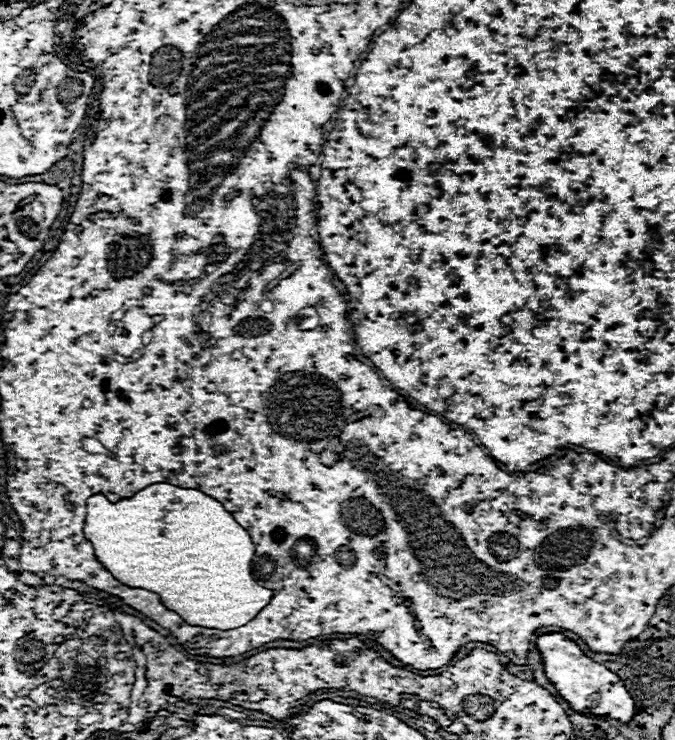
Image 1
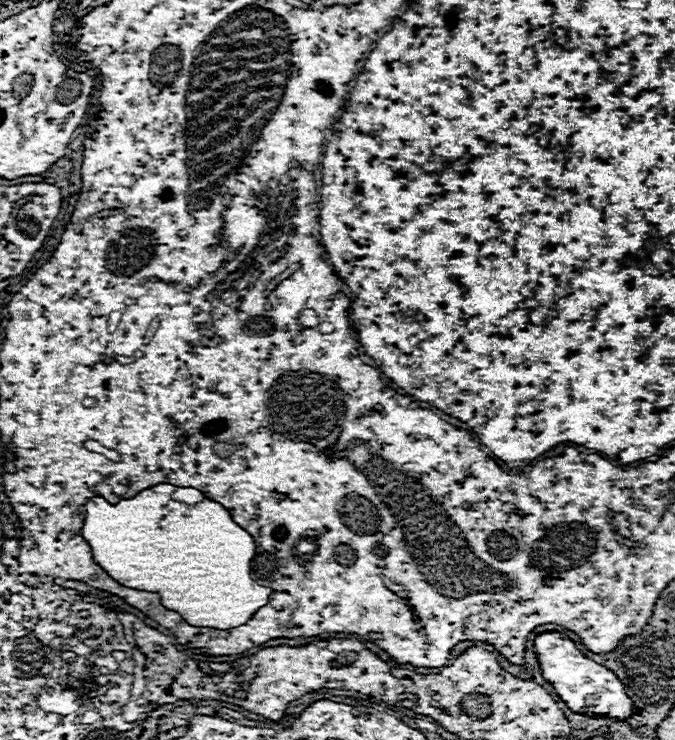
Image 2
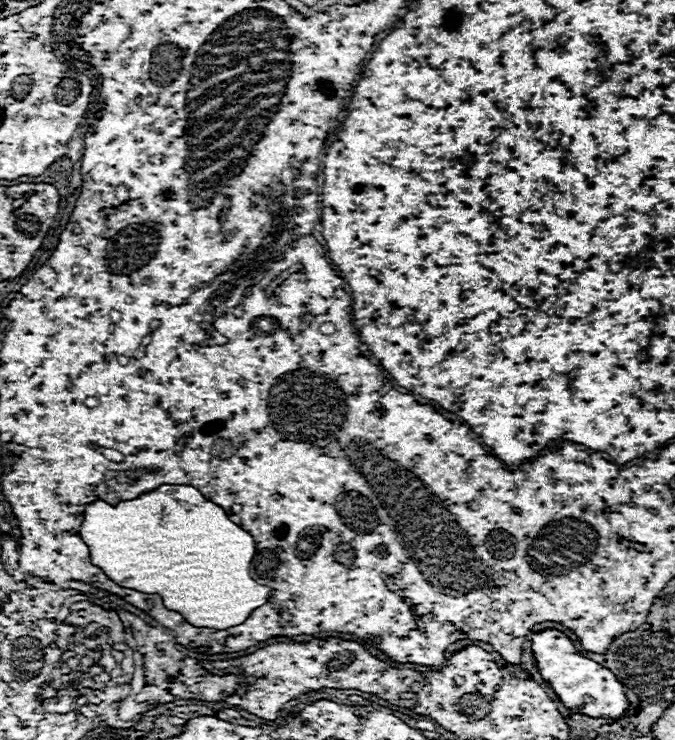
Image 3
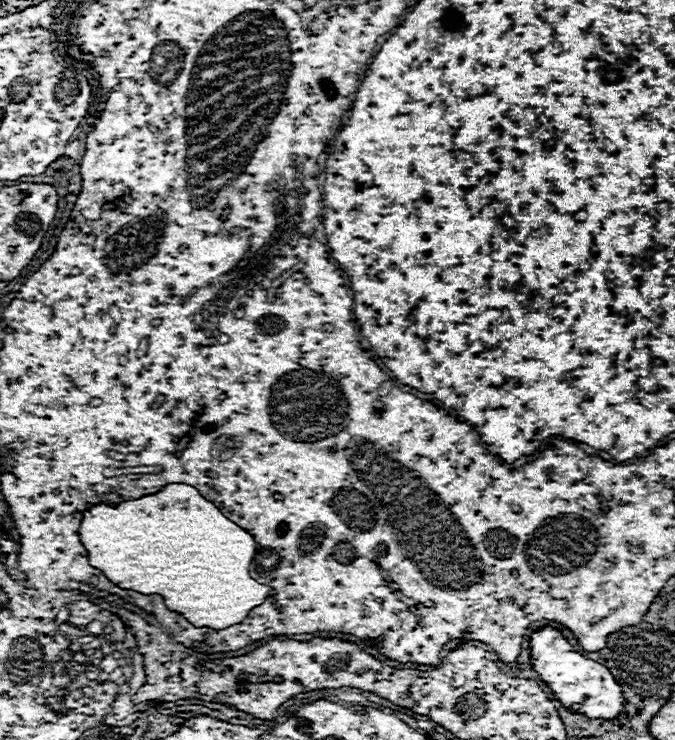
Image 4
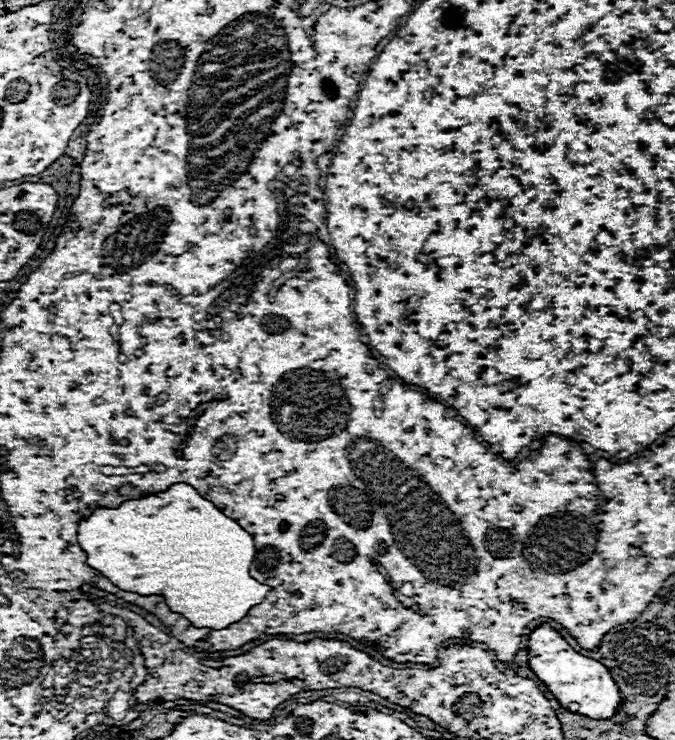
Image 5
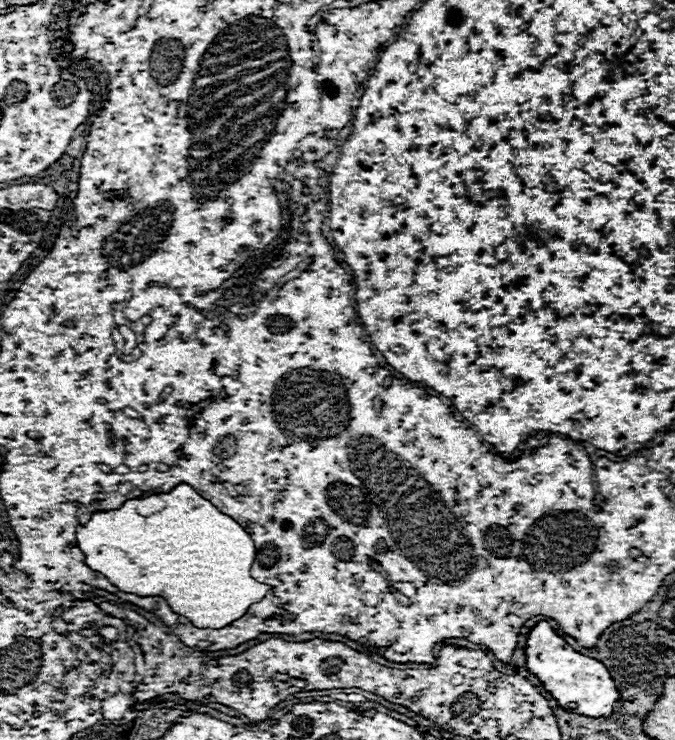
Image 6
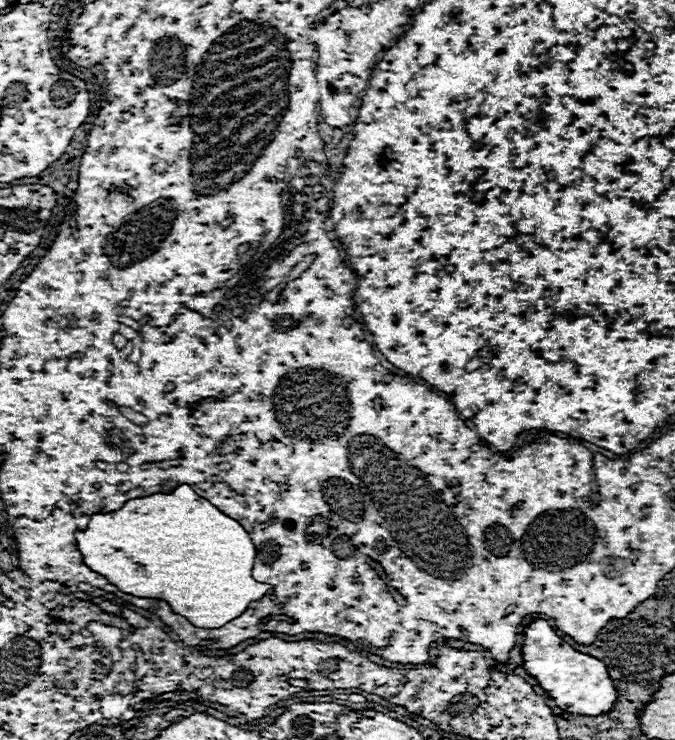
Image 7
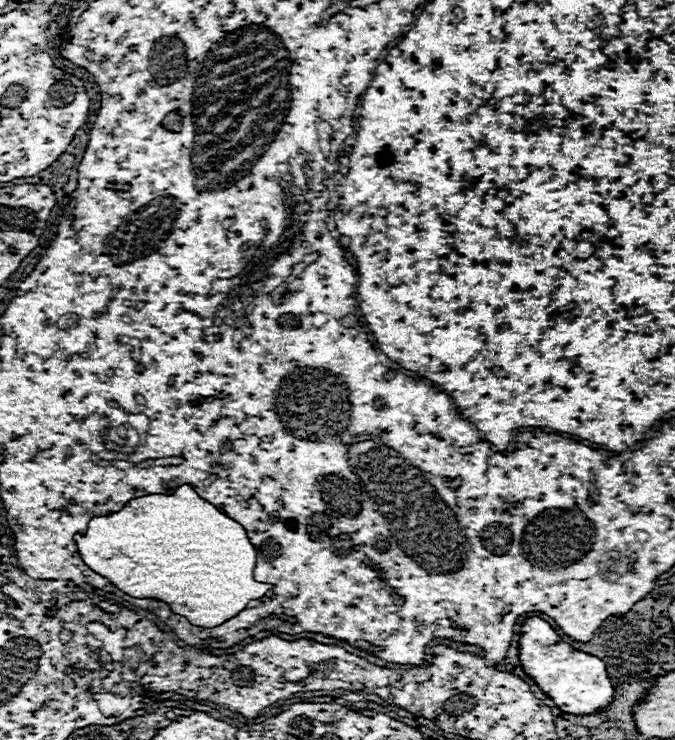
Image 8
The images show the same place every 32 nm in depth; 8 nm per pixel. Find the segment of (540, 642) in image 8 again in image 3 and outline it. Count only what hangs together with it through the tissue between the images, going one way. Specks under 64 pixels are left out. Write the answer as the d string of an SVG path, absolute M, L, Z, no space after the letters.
M546 628L532 634L532 652L540 676L552 686L558 700L576 714L586 714L590 718L620 718L628 708L628 698L624 696L622 684L616 676L602 664L576 652L574 644L558 630Z

